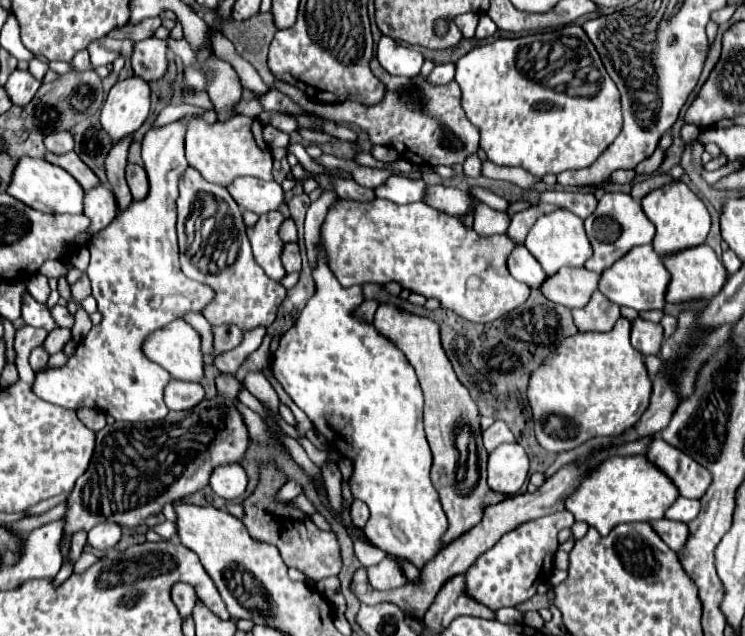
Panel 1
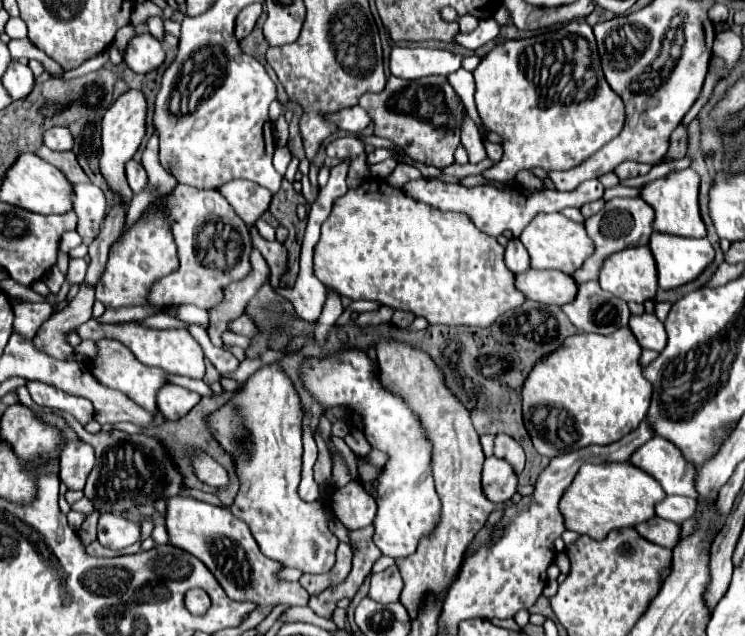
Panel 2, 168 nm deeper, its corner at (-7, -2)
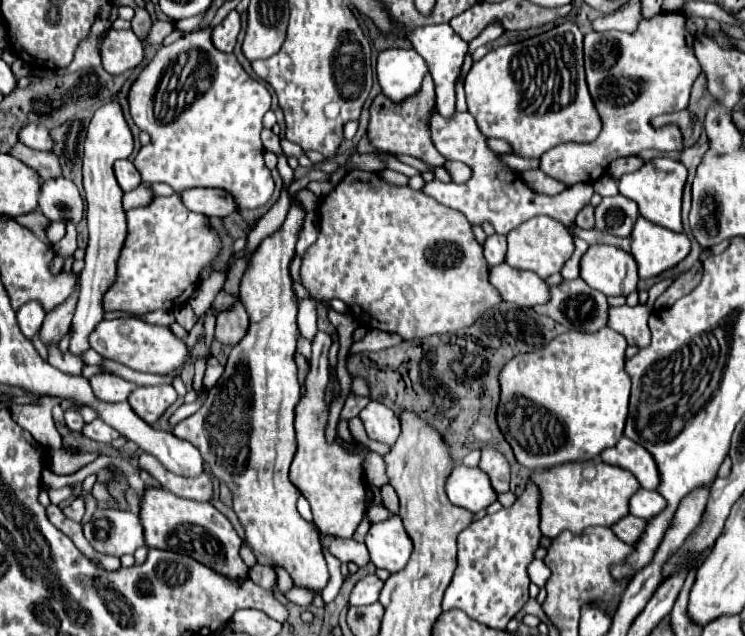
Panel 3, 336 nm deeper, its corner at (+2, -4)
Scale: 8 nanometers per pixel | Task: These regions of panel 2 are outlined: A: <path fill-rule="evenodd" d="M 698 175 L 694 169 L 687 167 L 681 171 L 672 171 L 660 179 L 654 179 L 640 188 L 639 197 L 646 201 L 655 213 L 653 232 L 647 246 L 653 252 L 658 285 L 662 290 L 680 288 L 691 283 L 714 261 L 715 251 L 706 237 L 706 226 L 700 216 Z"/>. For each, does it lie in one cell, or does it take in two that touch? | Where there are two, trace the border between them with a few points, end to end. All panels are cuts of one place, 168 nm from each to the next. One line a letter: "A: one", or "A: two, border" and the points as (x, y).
A: two, border (653, 231), (658, 230), (686, 237), (705, 237)

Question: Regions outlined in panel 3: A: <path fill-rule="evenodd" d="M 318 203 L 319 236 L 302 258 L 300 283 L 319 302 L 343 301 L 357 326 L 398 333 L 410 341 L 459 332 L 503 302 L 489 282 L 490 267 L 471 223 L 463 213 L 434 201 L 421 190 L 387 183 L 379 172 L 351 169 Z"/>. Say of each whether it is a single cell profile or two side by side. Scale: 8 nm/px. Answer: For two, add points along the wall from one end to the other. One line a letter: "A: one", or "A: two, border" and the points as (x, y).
A: one

